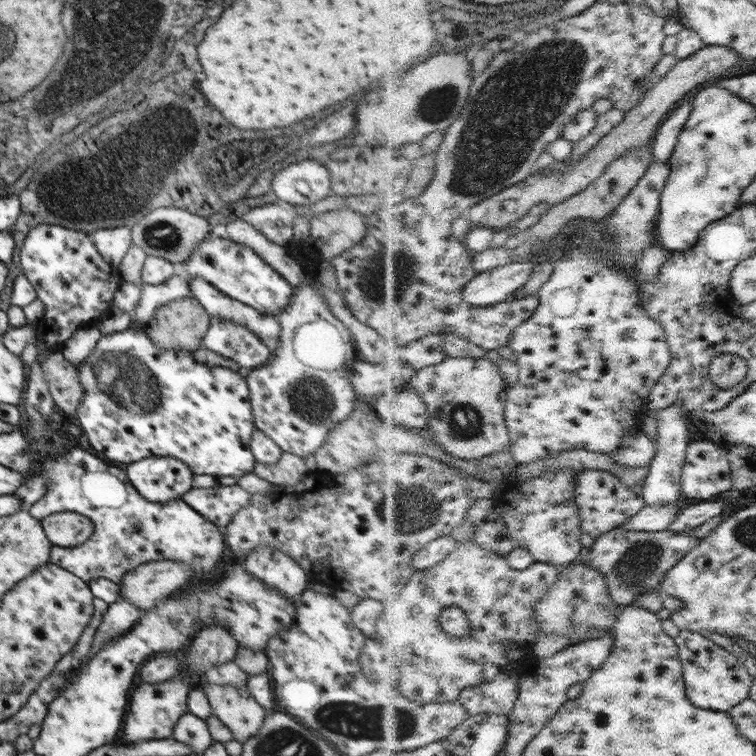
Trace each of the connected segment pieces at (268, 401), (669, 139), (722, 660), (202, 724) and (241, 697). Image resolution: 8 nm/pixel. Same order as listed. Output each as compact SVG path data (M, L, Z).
M312 280L295 286L292 301L280 309L275 317L281 324L280 344L266 364L249 370L246 378L253 422L255 428L264 431L283 452L305 459L323 445L330 430L358 406L364 405L347 378L352 363L359 357L348 327L332 315L320 286L316 286Z
M688 102L674 111L661 126L657 136L654 138L655 161L668 163L671 161L680 142L680 136L682 136L682 132L686 128L693 110L693 103Z
M681 629L675 639L681 648L688 696L696 706L730 712L752 696L755 678L734 652L693 630Z
M189 711L176 722L172 737L178 742L188 744L194 755L202 755L206 748L214 742L206 720L198 718Z
M203 682L202 689L210 702L212 715L228 726L234 740L245 742L256 736L269 711L260 706L247 684L236 686L218 686Z

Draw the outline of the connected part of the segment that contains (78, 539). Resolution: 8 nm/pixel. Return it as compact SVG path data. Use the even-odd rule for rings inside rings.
M60 512L50 514L41 526L53 545L70 548L81 545L92 536L95 525L82 514Z

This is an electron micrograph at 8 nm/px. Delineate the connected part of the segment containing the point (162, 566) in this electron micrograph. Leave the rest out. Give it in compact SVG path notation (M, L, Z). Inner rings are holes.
M168 559L156 560L128 570L120 584L121 596L146 615L164 597L191 582L194 569L188 563Z

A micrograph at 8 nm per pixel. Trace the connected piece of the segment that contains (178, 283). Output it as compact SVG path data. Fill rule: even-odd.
M172 275L166 282L156 286L143 283L141 298L133 311L137 324L145 326L156 314L156 309L186 297L192 298L189 275Z

